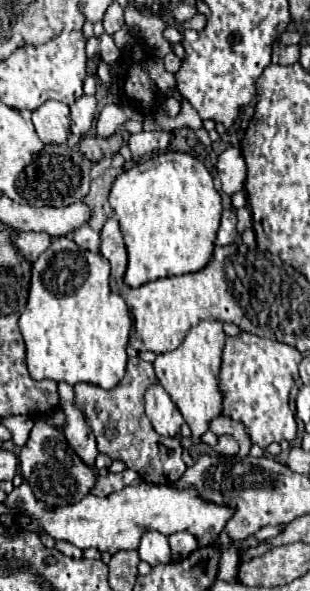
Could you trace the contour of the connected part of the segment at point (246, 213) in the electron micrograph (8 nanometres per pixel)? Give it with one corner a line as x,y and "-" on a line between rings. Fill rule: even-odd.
239,208
237,210
237,230
243,232
251,228
251,210
249,208

